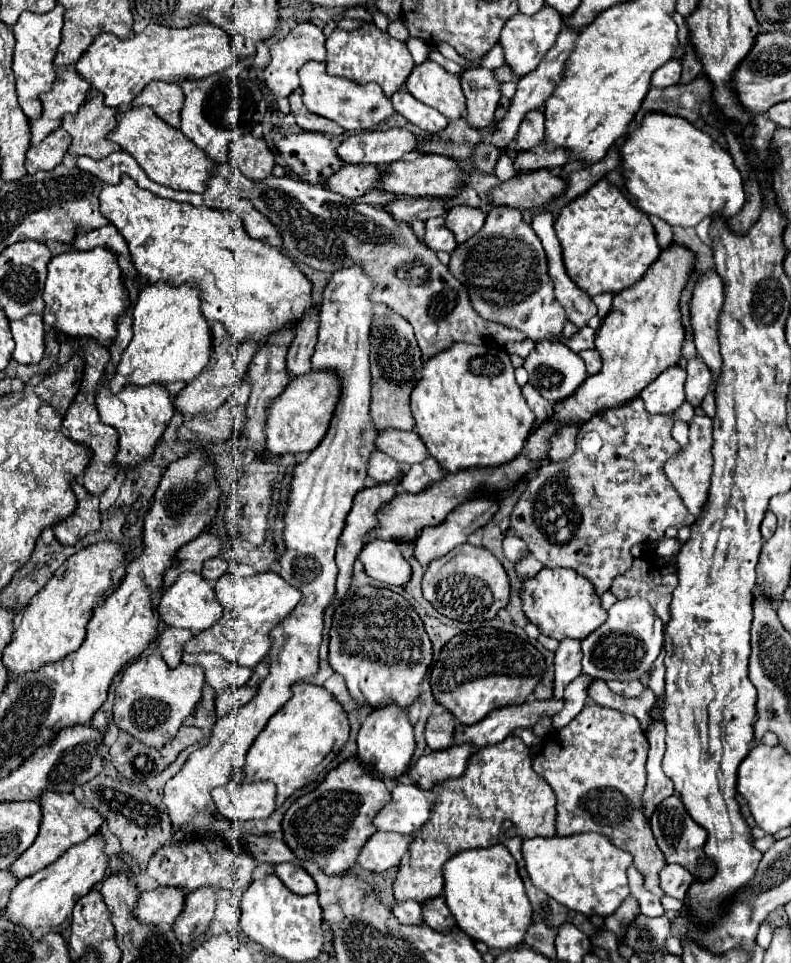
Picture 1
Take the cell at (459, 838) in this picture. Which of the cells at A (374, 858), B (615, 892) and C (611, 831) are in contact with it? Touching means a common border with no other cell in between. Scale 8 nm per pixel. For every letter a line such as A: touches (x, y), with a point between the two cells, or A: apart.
A: touches (409, 842)
B: touches (540, 836)
C: touches (552, 792)

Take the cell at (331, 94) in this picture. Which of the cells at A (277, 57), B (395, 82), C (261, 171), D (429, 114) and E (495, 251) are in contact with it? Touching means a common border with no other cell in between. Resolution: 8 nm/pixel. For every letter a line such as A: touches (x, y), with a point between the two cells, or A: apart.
A: touches (302, 66)
B: touches (356, 82)
C: apart
D: touches (391, 107)
E: apart

